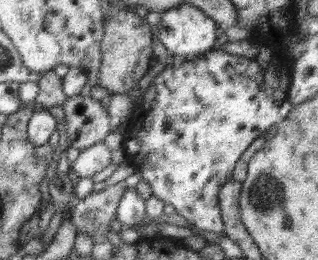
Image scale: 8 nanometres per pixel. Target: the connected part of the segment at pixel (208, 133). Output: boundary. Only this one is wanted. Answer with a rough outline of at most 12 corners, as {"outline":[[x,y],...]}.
{"outline":[[253,53],[175,55],[125,162],[197,230],[282,121]]}

